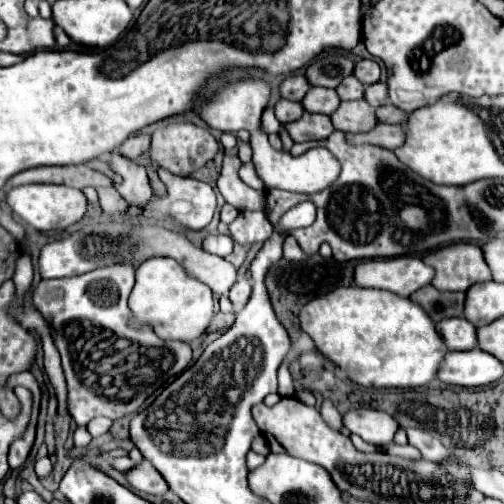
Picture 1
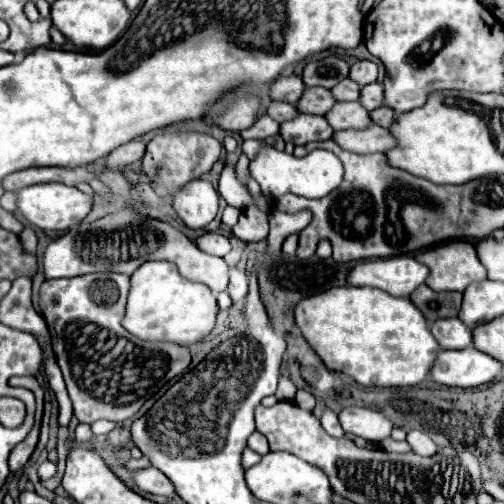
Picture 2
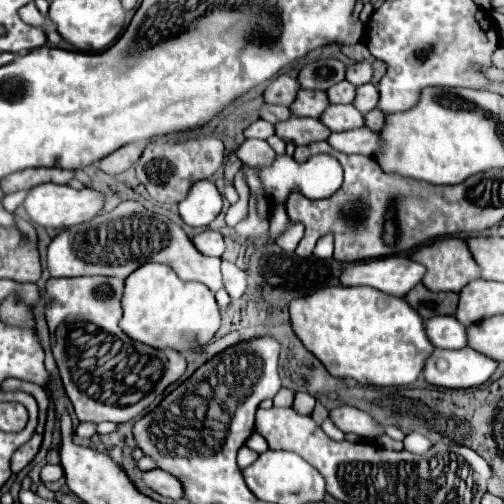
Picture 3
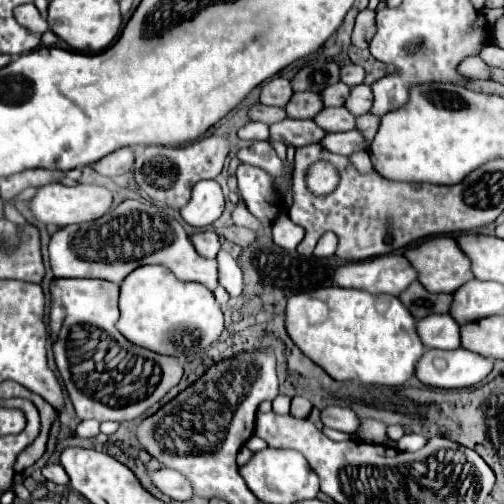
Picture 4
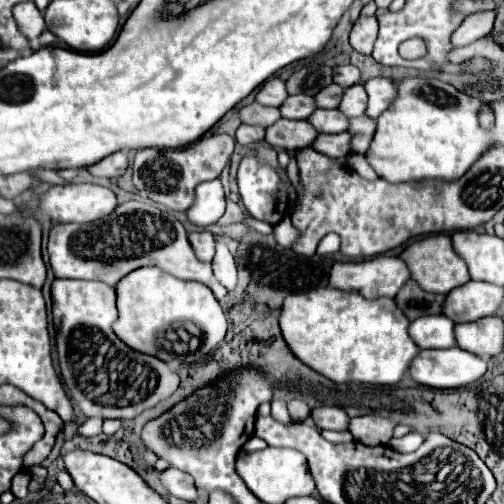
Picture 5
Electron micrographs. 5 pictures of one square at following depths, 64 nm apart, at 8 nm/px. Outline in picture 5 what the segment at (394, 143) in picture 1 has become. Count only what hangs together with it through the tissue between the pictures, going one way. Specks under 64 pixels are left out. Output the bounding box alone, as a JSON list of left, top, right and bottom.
[312,132,350,158]

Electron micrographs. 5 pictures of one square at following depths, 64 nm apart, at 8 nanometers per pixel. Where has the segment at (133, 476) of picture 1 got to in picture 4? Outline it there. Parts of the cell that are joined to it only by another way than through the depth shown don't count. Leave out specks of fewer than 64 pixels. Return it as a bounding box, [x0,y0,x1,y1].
[152,468,194,500]

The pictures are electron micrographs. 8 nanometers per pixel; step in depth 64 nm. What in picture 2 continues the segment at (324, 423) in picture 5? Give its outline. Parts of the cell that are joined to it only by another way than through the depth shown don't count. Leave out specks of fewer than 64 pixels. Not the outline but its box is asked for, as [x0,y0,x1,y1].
[338,406,394,444]

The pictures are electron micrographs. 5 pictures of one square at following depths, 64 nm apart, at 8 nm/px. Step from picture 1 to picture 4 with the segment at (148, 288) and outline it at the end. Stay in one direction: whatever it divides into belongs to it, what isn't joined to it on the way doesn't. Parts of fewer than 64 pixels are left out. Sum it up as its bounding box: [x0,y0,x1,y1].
[116,266,224,358]

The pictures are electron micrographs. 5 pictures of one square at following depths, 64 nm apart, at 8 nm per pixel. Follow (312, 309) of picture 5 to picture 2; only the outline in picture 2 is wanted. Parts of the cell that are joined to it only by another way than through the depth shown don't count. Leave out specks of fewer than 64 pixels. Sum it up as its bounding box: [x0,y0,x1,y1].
[294,286,440,386]

